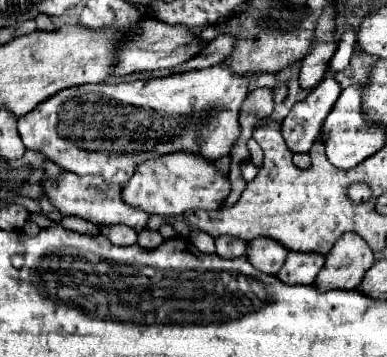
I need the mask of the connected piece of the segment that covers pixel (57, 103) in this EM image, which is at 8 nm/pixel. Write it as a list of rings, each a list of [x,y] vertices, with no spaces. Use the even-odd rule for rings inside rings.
[[[217,64],[205,70],[193,70],[183,74],[171,74],[151,80],[135,80],[123,84],[81,84],[57,92],[49,100],[41,102],[35,110],[17,120],[17,130],[23,144],[29,150],[45,154],[59,168],[75,172],[79,176],[95,174],[107,182],[125,186],[133,176],[139,162],[159,158],[177,150],[199,152],[207,160],[227,156],[241,134],[239,106],[247,96],[249,76],[231,72],[227,66]]]

